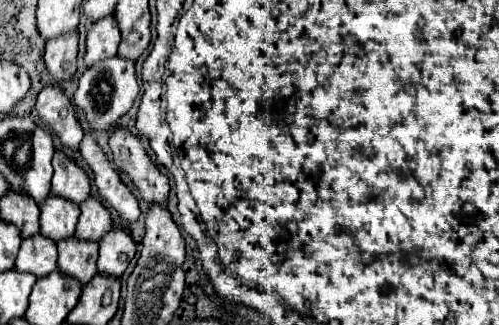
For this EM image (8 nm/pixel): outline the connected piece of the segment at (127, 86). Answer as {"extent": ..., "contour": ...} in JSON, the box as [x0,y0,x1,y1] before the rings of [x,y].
{"extent":[73,55,139,129],"contour":[[[115,55],[115,59],[105,59],[101,63],[95,63],[93,67],[87,67],[79,75],[79,89],[75,91],[73,103],[79,109],[83,109],[91,129],[109,129],[113,121],[119,121],[119,117],[131,109],[137,93],[139,93],[139,83],[137,83],[135,61],[121,59],[119,55]]]}

